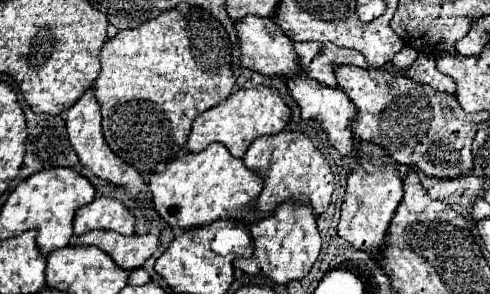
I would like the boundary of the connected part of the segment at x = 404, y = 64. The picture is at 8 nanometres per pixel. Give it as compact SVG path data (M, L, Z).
M404 46L404 48L402 48L402 50L400 50L396 56L394 56L392 64L394 64L398 70L412 68L412 64L414 64L416 56L418 56L418 52L416 52L414 48L410 48L410 46Z

